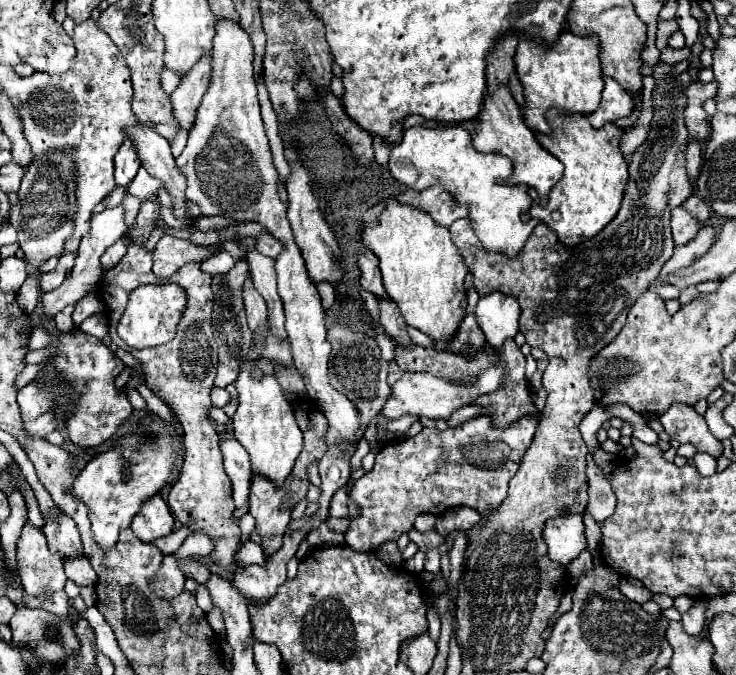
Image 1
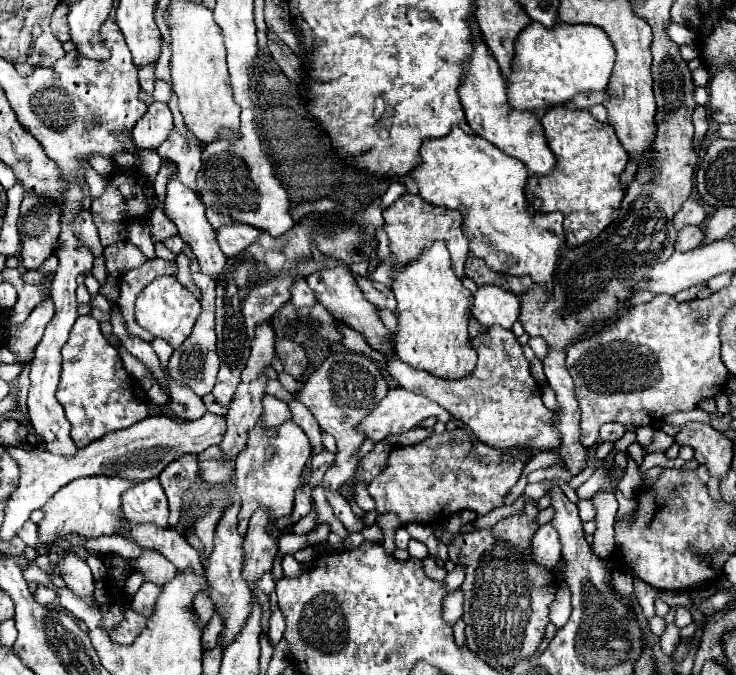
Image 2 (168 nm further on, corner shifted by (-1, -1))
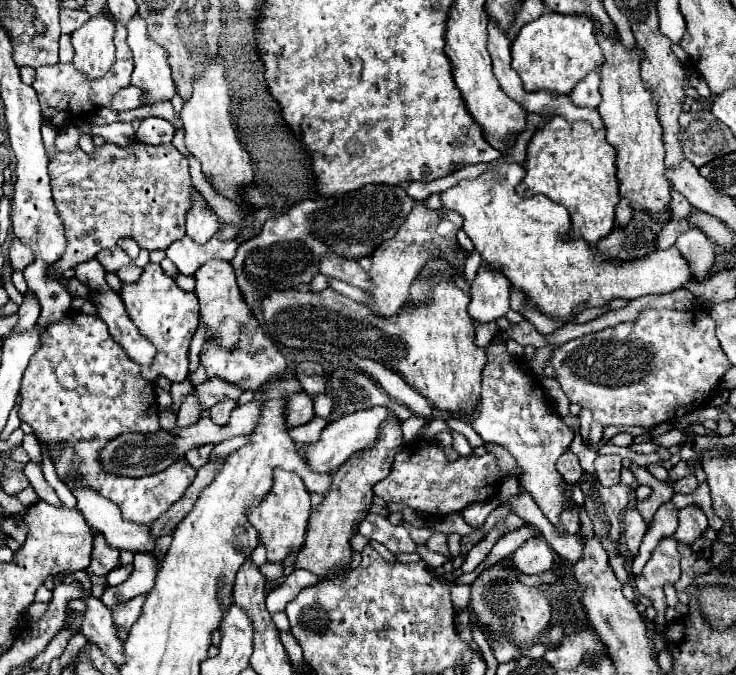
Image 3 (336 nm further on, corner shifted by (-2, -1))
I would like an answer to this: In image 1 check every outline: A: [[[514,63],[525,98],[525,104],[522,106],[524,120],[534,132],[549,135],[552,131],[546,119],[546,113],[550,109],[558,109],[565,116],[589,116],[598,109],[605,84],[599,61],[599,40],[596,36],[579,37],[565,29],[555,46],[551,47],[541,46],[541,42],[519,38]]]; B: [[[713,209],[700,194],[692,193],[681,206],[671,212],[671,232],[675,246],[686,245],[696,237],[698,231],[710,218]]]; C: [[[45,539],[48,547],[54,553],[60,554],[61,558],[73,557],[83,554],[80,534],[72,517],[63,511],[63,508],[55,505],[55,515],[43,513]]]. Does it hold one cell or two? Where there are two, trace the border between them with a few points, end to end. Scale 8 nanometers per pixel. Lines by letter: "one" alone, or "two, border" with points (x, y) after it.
A: one
B: two, border (680, 206), (687, 210), (701, 225)
C: one

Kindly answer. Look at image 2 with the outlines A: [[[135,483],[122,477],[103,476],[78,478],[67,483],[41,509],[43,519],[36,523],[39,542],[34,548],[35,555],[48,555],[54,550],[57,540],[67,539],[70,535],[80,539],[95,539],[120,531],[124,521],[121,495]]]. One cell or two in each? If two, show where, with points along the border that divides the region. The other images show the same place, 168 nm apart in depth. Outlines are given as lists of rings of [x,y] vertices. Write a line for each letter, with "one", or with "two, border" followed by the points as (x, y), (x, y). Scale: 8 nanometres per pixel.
A: one

